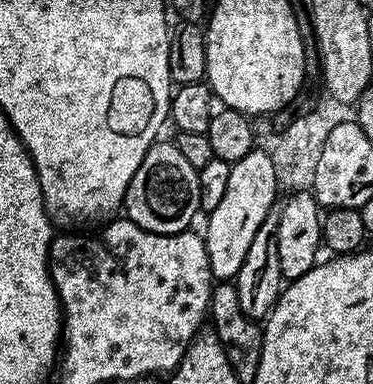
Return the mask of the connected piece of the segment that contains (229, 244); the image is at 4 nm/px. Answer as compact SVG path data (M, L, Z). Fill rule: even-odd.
M264 150L248 152L231 166L231 178L227 178L227 191L223 193L223 202L208 213L209 225L203 229L205 249L209 259L209 269L213 271L213 279L217 282L236 281L243 261L247 258L247 250L251 250L251 242L255 239L255 230L263 226L263 218L278 203L279 185L275 174L275 162Z

